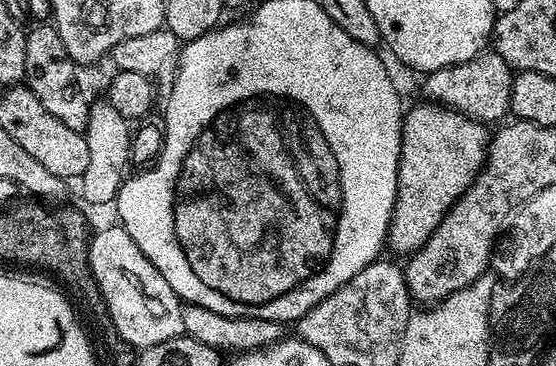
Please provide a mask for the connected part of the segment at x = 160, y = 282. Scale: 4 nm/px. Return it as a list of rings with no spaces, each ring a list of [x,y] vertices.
[[[120,226],[101,228],[92,233],[89,241],[89,265],[93,271],[93,281],[97,284],[100,299],[105,299],[109,320],[116,335],[125,340],[133,349],[150,348],[159,342],[182,335],[183,302],[167,286],[167,278],[151,266],[151,262],[135,246],[135,240]]]

